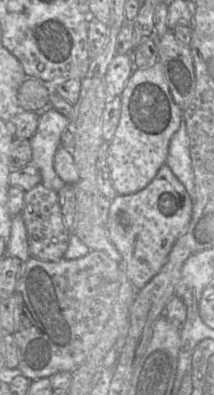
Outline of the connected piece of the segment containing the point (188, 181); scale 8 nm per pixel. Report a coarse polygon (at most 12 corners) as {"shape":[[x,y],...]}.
{"shape":[[183,120],[165,165],[194,199],[190,140]]}

